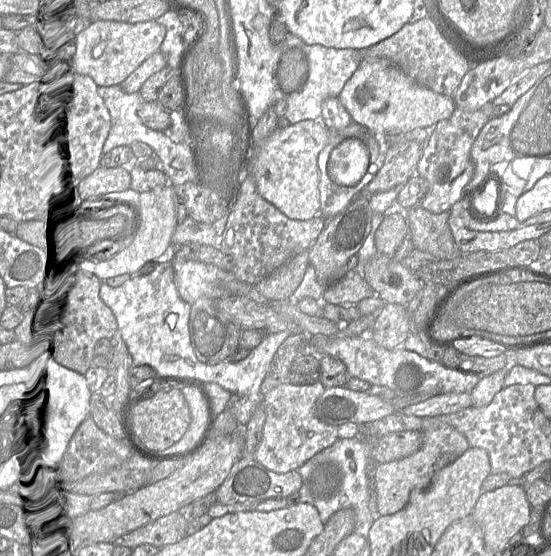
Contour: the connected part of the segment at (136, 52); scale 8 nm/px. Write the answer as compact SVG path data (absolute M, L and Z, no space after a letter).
M156 20L138 23L99 21L86 25L84 33L74 43L76 58L71 71L99 89L120 85L148 57L159 51L166 35L166 28Z

